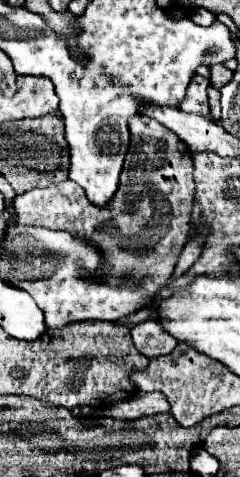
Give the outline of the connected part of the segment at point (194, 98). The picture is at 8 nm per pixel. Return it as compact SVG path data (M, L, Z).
M194 76L190 86L188 86L188 94L184 98L184 104L180 106L182 112L186 114L200 114L204 116L206 120L210 120L210 104L208 104L208 94L206 94L206 88L210 86L208 78L202 78L202 76Z

